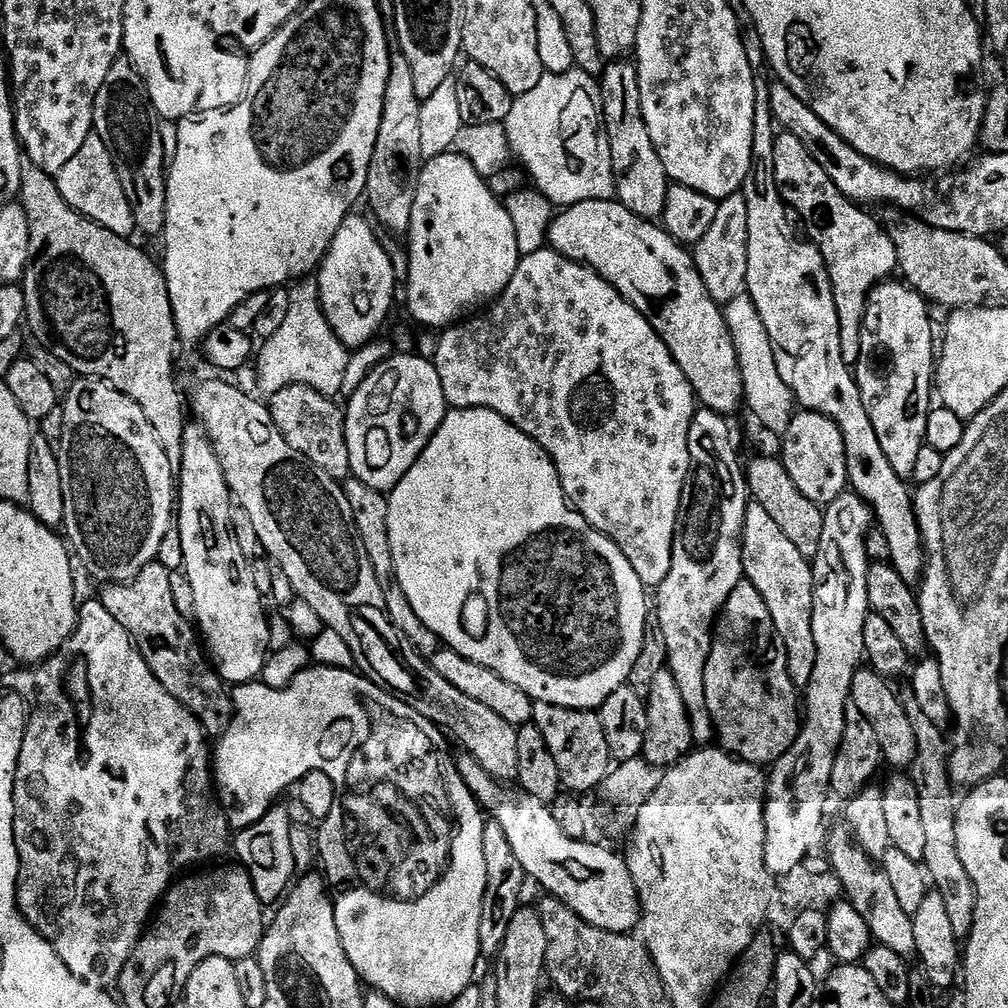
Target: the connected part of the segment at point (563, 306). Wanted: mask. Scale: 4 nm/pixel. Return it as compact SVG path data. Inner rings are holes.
M550 246L543 247L544 248L538 249L537 252L530 253L529 256L528 253L521 255L518 270L514 270L514 278L510 278L510 282L506 286L504 293L496 297L491 307L484 310L489 310L489 312L481 311L479 314L476 314L481 314L481 316L473 315L471 318L465 319L463 322L457 322L439 333L440 341L436 344L434 363L438 370L438 378L442 378L442 394L446 398L448 405L452 408L485 408L486 410L494 410L498 414L502 414L502 418L506 418L511 424L518 426L518 430L522 430L522 434L526 434L534 442L538 442L538 446L542 446L542 450L546 450L546 454L554 462L556 473L560 479L560 485L562 486L564 495L568 497L569 504L571 504L577 512L582 514L582 518L588 523L589 528L598 530L606 538L610 538L614 542L614 546L618 546L618 550L622 550L622 554L626 554L626 562L630 562L630 566L634 566L634 574L638 574L638 578L644 584L645 589L658 590L662 586L662 582L666 582L666 574L670 574L670 562L672 561L672 551L674 550L674 530L678 522L678 506L680 505L682 490L684 489L684 483L688 480L688 471L690 470L690 446L688 445L688 439L690 438L690 422L696 417L698 411L696 394L692 391L690 382L686 378L686 374L678 366L678 362L674 362L674 358L670 354L666 342L662 342L662 338L656 333L654 326L650 326L650 322L647 318L641 314L617 288L610 286L610 282L606 282L602 279L601 276L598 275L594 269L589 268L588 265L574 262L570 258L558 254Z

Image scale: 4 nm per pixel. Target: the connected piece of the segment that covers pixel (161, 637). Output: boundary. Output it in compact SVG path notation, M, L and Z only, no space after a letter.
M158 562L146 565L134 579L126 584L109 584L103 589L104 593L98 596L101 604L122 622L125 630L132 635L132 642L140 649L142 658L146 666L162 682L162 686L169 694L174 697L179 704L195 718L201 726L204 727L205 733L209 737L218 738L231 724L233 715L232 697L229 689L221 676L216 673L211 663L204 662L200 668L200 673L196 676L196 644L198 648L198 636L194 631L193 625L182 614L178 614L178 606L174 606L174 593L170 590L170 570Z

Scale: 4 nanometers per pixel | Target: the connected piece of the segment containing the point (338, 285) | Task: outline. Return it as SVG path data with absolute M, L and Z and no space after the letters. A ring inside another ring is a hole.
M350 214L344 219L342 226L338 226L338 234L334 234L328 253L324 255L324 261L318 269L320 305L330 322L332 333L349 350L359 349L364 344L377 339L379 332L376 331L383 326L384 319L391 314L392 299L396 296L396 268L392 265L392 256L384 249L383 242L376 237L377 229L356 215Z

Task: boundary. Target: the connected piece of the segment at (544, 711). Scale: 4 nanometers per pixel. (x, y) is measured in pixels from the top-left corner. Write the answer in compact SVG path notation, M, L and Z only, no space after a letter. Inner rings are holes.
M533 703L532 723L542 732L555 765L558 766L560 783L569 793L585 794L603 785L610 771L610 757L606 746L606 733L595 711L583 712L577 708L563 708L553 704Z

